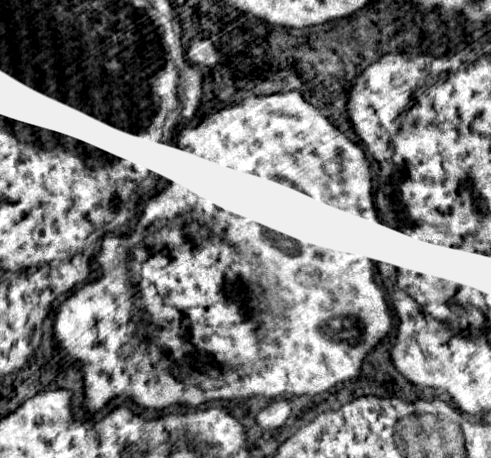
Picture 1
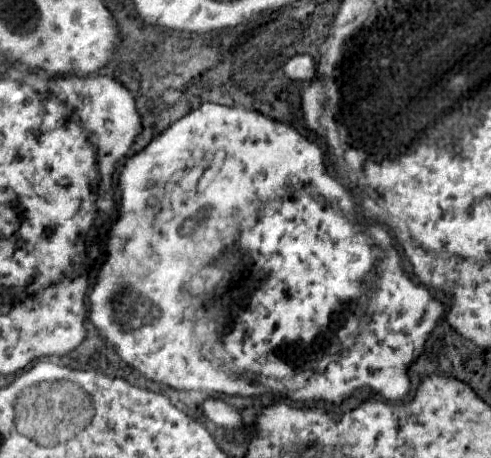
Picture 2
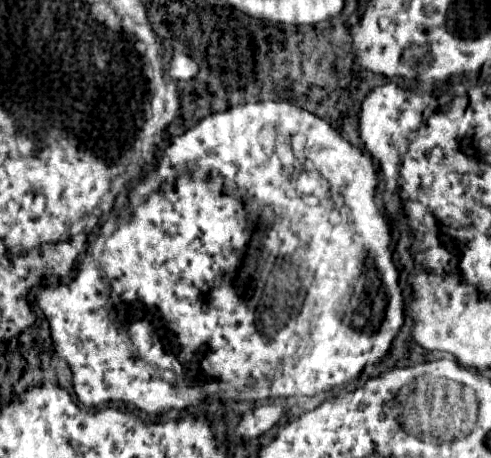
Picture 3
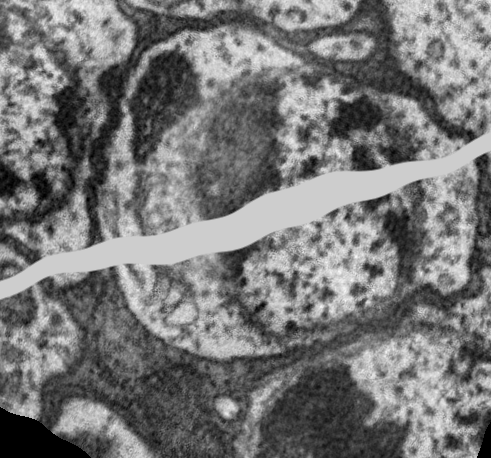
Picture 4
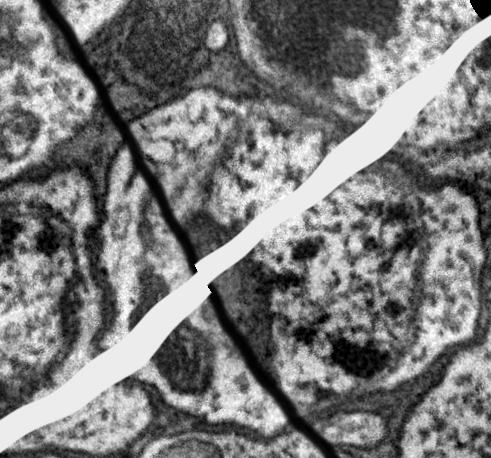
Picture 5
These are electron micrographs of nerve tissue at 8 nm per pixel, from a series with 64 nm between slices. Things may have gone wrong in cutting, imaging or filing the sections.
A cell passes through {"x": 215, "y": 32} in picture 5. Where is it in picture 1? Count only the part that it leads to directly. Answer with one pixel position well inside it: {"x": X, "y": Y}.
{"x": 201, "y": 53}

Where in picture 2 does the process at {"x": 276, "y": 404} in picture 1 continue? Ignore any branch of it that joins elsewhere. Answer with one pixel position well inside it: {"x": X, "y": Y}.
{"x": 226, "y": 416}

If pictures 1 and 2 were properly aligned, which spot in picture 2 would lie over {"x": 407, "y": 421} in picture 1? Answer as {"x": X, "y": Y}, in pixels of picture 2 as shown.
{"x": 74, "y": 395}

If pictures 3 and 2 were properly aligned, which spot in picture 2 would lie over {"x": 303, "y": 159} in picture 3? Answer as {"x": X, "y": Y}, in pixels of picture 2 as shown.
{"x": 187, "y": 159}

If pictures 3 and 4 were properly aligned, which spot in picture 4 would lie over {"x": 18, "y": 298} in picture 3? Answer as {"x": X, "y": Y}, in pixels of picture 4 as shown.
{"x": 479, "y": 288}

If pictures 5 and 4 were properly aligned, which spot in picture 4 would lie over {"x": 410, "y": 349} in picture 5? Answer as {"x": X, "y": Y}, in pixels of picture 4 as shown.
{"x": 411, "y": 124}

